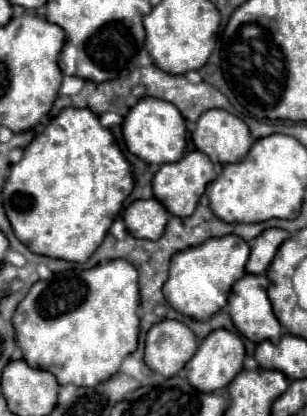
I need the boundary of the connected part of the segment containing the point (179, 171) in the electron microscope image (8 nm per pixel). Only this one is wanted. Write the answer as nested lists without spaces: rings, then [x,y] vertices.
[[[192,151],[188,155],[184,155],[180,161],[176,163],[166,163],[160,167],[160,171],[154,175],[152,179],[152,187],[154,187],[154,197],[176,217],[190,217],[198,205],[198,199],[204,195],[206,185],[210,181],[216,179],[216,171],[214,165],[210,161],[210,157],[206,157],[206,153],[202,151]]]

